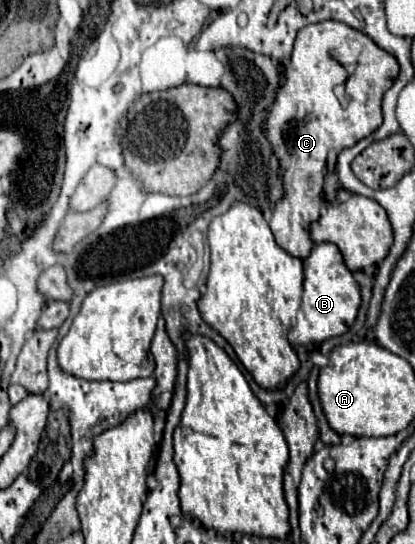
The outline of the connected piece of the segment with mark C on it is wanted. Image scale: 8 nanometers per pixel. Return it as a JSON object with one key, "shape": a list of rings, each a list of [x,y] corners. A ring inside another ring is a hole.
{"shape":[[[321,21],[321,23],[313,23],[307,25],[303,29],[299,29],[297,39],[295,39],[295,47],[291,53],[289,63],[283,69],[283,81],[279,83],[279,87],[275,89],[275,97],[273,97],[273,105],[265,117],[265,121],[261,123],[261,129],[269,141],[269,145],[273,147],[273,153],[279,159],[281,165],[281,185],[283,185],[283,197],[279,203],[275,203],[273,217],[269,221],[271,231],[275,235],[275,241],[289,251],[291,255],[305,259],[313,247],[311,239],[309,239],[309,223],[313,223],[315,219],[319,219],[321,213],[321,205],[323,205],[323,177],[325,177],[325,169],[327,169],[327,155],[329,151],[341,153],[343,149],[353,147],[357,141],[365,139],[367,135],[371,135],[381,123],[381,99],[383,93],[393,85],[395,77],[399,73],[399,63],[393,55],[389,55],[387,51],[379,49],[367,35],[363,35],[361,31],[341,23],[341,21]],[[349,63],[357,63],[357,69],[349,74],[346,68]],[[345,83],[347,95],[351,97],[349,107],[341,107],[333,87]]]}

